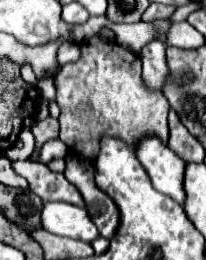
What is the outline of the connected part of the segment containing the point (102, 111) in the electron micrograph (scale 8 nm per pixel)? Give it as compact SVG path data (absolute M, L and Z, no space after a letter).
M98 36L80 44L80 58L76 62L64 64L54 78L56 82L56 102L60 106L60 140L68 146L70 152L78 152L88 160L94 160L100 148L102 136L114 136L134 146L142 136L156 134L162 140L168 140L168 110L170 104L160 90L146 88L142 80L142 62L140 56L122 48L116 42L104 42Z

